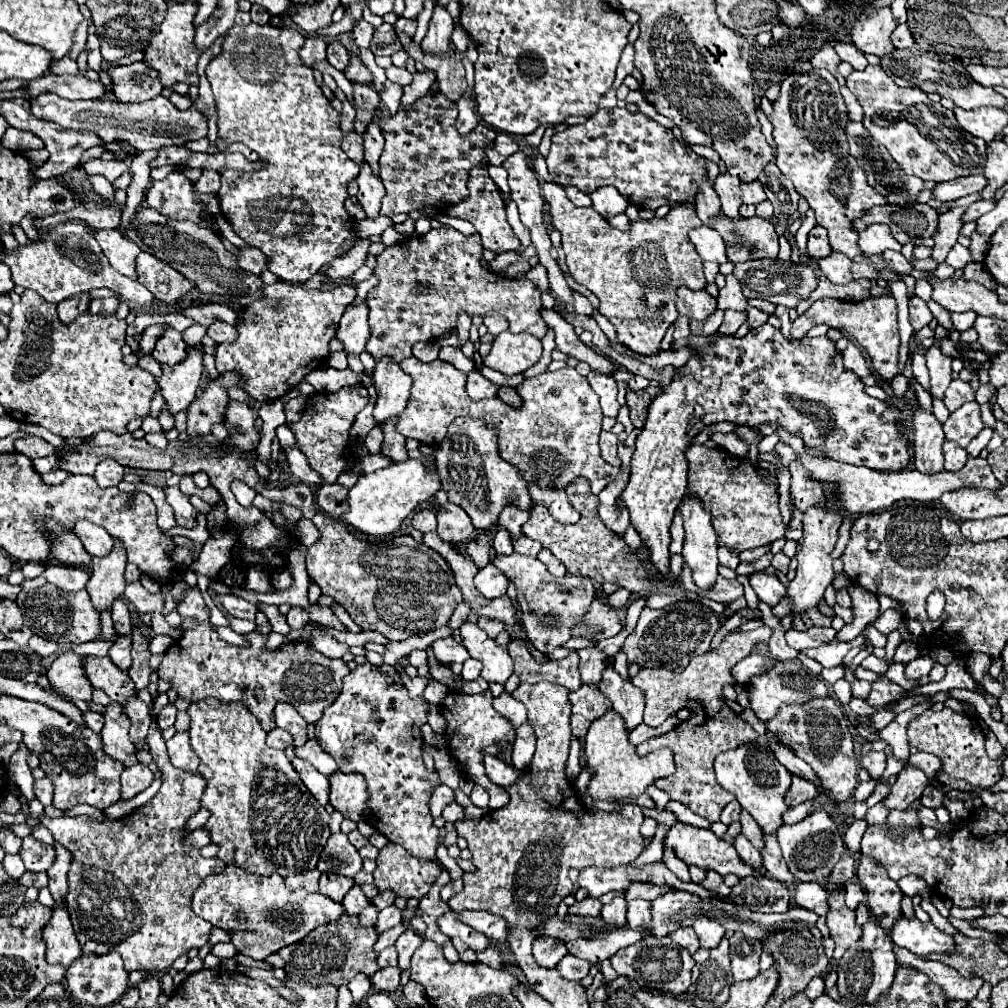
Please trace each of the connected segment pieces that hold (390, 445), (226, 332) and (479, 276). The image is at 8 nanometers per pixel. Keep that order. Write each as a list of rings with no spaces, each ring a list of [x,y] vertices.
[[[386,420],[380,424],[384,430],[384,442],[382,442],[382,456],[388,456],[392,462],[404,462],[408,460],[408,450],[406,450],[406,438],[396,432],[396,420]]]
[[[214,322],[208,326],[208,336],[216,342],[216,344],[222,344],[222,342],[234,342],[238,338],[238,330],[230,324],[224,324],[224,322]]]
[[[432,228],[424,236],[408,238],[396,246],[384,248],[384,252],[376,256],[374,274],[378,276],[378,284],[366,296],[366,304],[370,308],[370,338],[366,342],[366,352],[372,354],[376,362],[382,358],[390,358],[400,364],[404,358],[412,356],[412,346],[416,342],[438,340],[440,336],[452,332],[456,328],[460,312],[466,312],[468,316],[486,316],[488,312],[496,312],[510,322],[510,332],[530,332],[536,338],[542,338],[546,334],[546,322],[540,314],[542,302],[540,292],[536,292],[534,284],[530,280],[512,280],[504,274],[486,270],[480,262],[482,240],[478,232],[464,236],[454,228]]]

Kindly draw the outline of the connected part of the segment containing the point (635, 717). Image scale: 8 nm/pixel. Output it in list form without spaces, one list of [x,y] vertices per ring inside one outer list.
[[[614,668],[604,670],[598,688],[612,702],[612,710],[624,718],[626,730],[634,730],[642,722],[644,694],[632,682],[622,680]]]

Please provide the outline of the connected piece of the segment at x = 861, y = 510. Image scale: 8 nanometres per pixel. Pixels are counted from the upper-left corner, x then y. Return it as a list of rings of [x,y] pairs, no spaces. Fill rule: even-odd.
[[[778,428],[776,434],[780,436],[780,442],[788,444],[796,452],[796,460],[810,472],[814,480],[822,484],[824,490],[838,490],[838,504],[844,512],[850,514],[868,514],[874,510],[886,510],[898,500],[916,500],[916,502],[936,502],[944,492],[954,492],[960,488],[978,488],[978,490],[1002,490],[1002,482],[992,474],[990,464],[980,456],[968,456],[968,462],[958,472],[942,472],[936,476],[924,476],[918,470],[898,470],[898,472],[878,472],[870,470],[866,466],[854,466],[836,462],[832,458],[824,456],[812,456],[808,454],[804,442],[800,436],[786,432],[784,428]]]

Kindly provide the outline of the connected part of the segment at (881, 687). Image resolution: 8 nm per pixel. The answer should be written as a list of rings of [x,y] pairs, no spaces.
[[[880,678],[880,680],[876,680],[876,687],[872,688],[869,697],[866,698],[866,704],[878,708],[878,706],[886,706],[888,702],[898,700],[898,698],[904,698],[902,688],[886,678]]]

